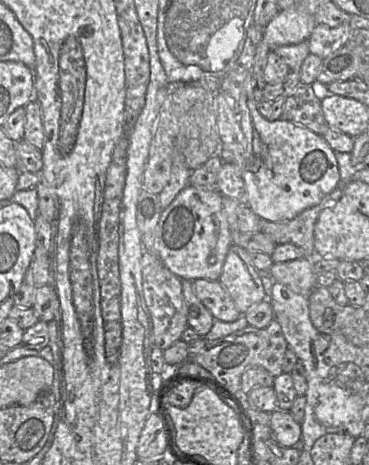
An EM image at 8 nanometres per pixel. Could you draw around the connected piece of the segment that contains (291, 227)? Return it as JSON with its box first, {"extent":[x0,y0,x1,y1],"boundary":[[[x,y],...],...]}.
{"extent":[260,184,344,255],"boundary":[[[344,184],[339,185],[316,206],[304,210],[291,220],[271,222],[261,220],[260,233],[269,236],[277,244],[290,243],[302,248],[307,255],[314,253],[314,227],[320,212],[332,207],[341,197]]]}

